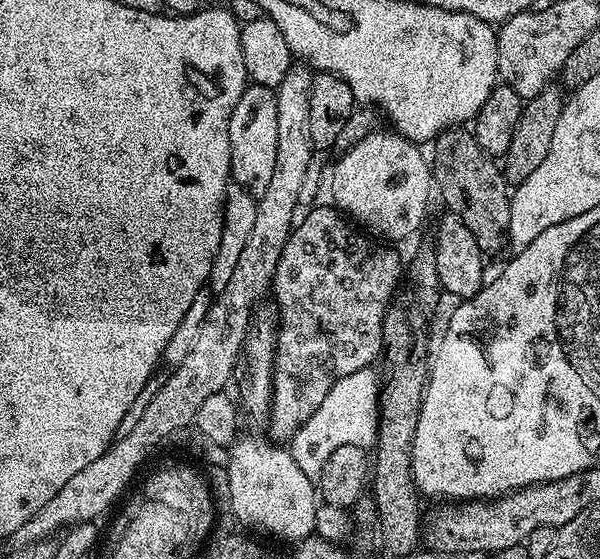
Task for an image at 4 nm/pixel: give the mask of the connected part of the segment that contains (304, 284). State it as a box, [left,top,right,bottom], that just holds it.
[266,205,402,444]

